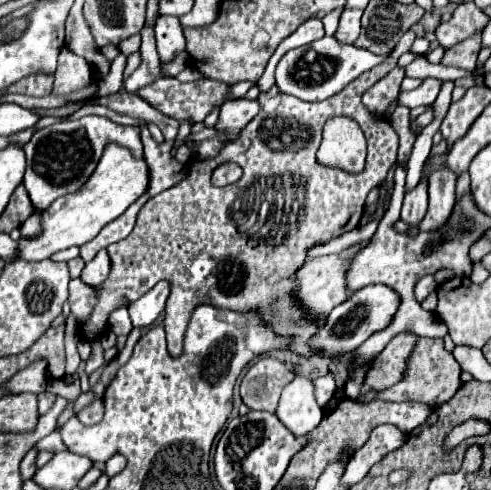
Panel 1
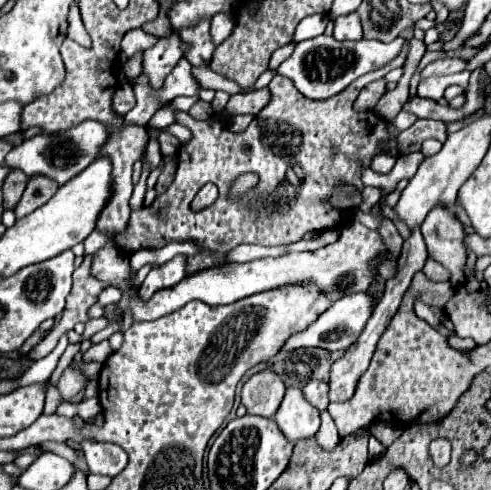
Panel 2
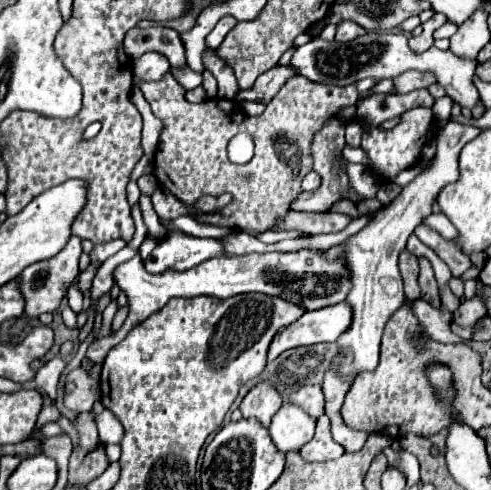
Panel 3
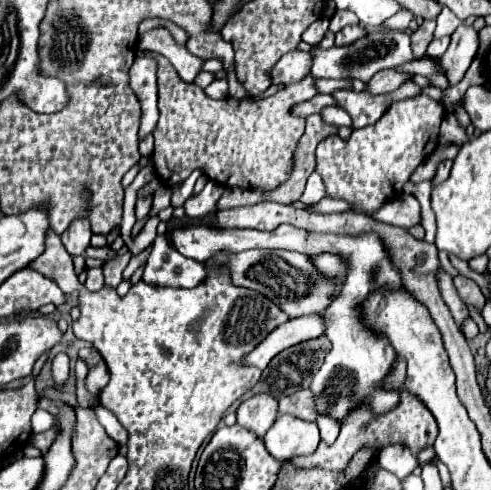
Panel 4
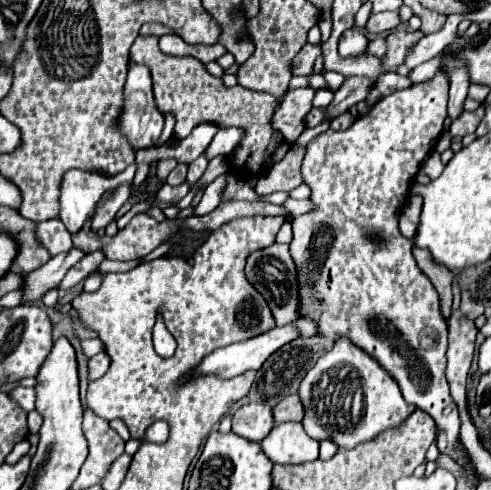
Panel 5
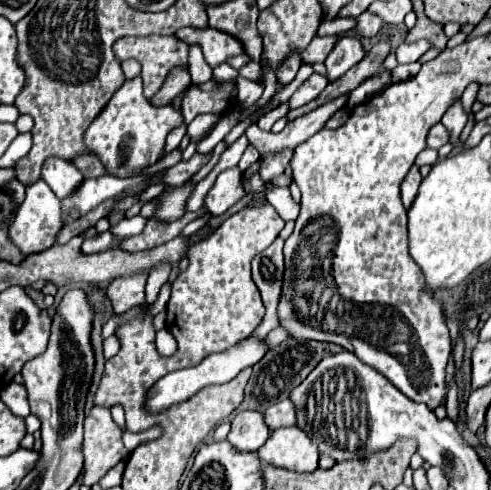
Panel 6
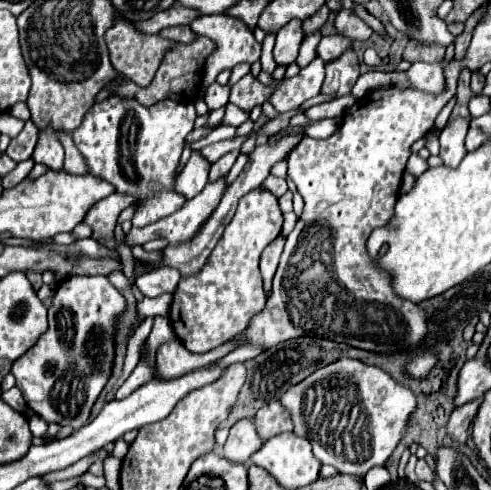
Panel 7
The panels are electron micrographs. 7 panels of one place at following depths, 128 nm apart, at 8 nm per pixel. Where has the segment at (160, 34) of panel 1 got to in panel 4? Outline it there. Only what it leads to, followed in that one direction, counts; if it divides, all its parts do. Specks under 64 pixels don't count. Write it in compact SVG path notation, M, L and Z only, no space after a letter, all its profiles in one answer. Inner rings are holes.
M136 56L130 78L132 78L132 90L136 92L140 106L142 106L142 126L140 126L140 138L154 132L154 126L158 122L158 108L156 108L156 68L158 62L150 56Z

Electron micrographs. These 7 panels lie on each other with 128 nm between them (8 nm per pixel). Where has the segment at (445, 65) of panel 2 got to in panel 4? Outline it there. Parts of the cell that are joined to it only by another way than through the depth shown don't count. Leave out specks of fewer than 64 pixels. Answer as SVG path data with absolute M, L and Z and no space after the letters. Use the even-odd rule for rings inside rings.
M382 70L378 72L370 82L368 82L368 92L370 94L388 94L400 88L400 84L412 80L412 74L408 72L398 72L398 70Z

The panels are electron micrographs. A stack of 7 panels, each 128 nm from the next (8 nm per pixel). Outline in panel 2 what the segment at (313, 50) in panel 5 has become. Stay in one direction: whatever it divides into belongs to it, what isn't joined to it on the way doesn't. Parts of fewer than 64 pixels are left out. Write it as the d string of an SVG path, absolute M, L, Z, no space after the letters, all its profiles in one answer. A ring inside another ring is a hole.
M268 88L256 90L256 92L246 92L246 94L234 94L230 96L228 104L226 104L226 112L228 114L252 114L256 116L266 104L268 104L270 92Z

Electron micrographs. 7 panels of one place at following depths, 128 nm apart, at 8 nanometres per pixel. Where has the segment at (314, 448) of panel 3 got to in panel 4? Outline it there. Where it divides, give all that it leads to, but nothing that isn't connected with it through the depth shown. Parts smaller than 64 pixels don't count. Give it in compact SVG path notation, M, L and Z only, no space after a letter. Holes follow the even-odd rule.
M396 356L396 364L392 366L392 372L388 372L388 380L384 380L384 388L392 388L400 392L400 404L396 408L392 408L392 412L386 412L384 416L372 416L372 410L368 408L368 404L360 404L360 408L352 408L352 414L348 414L342 420L342 430L340 436L334 444L324 444L320 442L320 446L316 448L316 452L312 456L296 456L290 462L296 468L326 468L326 470L344 470L350 462L350 458L362 448L362 446L370 446L370 448L384 448L388 444L404 444L412 450L412 454L420 454L424 448L432 446L436 436L438 436L438 426L436 420L432 416L432 412L424 406L424 402L420 402L418 398L410 396L410 392L404 388L404 376L406 376L406 364L404 360L400 360L400 356Z

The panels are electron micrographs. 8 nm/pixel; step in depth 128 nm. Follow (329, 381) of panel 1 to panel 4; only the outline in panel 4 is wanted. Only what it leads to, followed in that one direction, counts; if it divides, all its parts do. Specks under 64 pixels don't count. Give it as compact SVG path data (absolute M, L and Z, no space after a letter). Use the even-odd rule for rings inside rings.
M298 390L296 394L292 394L292 398L282 396L280 398L280 414L292 414L298 416L302 420L314 422L318 412L316 412L316 398L312 396L312 390Z

